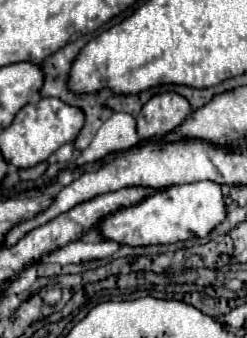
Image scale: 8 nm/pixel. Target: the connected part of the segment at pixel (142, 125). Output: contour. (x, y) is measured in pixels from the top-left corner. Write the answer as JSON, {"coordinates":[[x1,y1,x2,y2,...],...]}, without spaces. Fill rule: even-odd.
{"coordinates":[[179,94,153,96,137,116,137,134,141,140,161,138,173,132,191,114,189,102]]}

